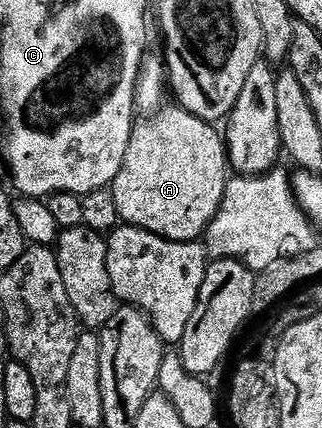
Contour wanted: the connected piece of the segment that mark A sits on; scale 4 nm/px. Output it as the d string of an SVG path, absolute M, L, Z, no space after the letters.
M177 105L163 106L143 119L146 119L143 123L141 120L134 124L128 153L124 153L124 165L120 165L120 173L112 184L122 223L181 243L201 240L226 192L228 160L223 136L220 131L218 135L219 128L215 124L206 123Z

